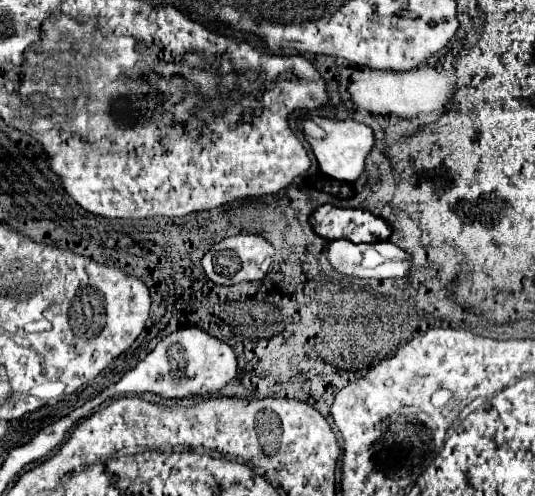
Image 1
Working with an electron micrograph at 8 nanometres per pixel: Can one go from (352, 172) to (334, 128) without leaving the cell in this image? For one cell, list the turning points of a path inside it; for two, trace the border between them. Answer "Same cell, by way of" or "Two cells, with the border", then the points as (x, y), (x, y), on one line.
Same cell, by way of (338, 150)

